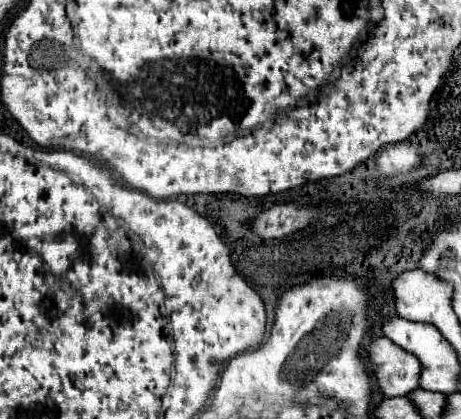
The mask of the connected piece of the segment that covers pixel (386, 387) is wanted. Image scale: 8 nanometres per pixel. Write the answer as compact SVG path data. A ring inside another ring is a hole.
M382 336L366 347L366 358L374 362L380 390L386 398L408 396L420 386L422 366L414 354L398 348L390 338Z

